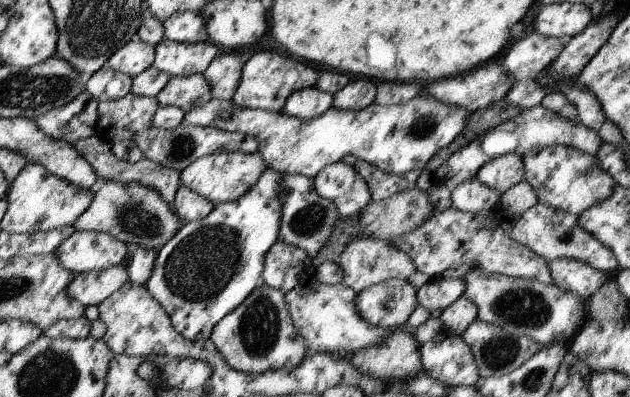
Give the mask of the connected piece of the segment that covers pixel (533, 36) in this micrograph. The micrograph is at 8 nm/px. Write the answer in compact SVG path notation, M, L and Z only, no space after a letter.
M532 32L531 34L524 34L524 37L520 37L512 49L502 55L502 61L500 64L503 65L507 72L511 73L511 76L515 79L513 86L507 93L506 99L511 104L521 107L524 110L539 106L542 100L547 96L547 89L538 85L535 80L537 75L544 69L548 69L551 63L562 53L566 41L555 38L546 37L545 35L539 34L538 32Z

